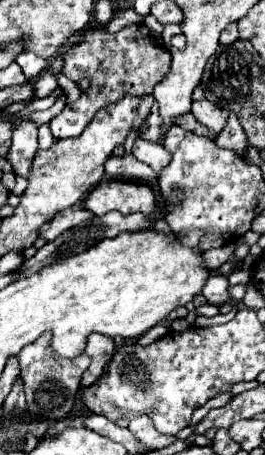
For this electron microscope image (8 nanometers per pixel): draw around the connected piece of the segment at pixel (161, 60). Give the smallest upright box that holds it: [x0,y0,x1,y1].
[49,24,171,139]

